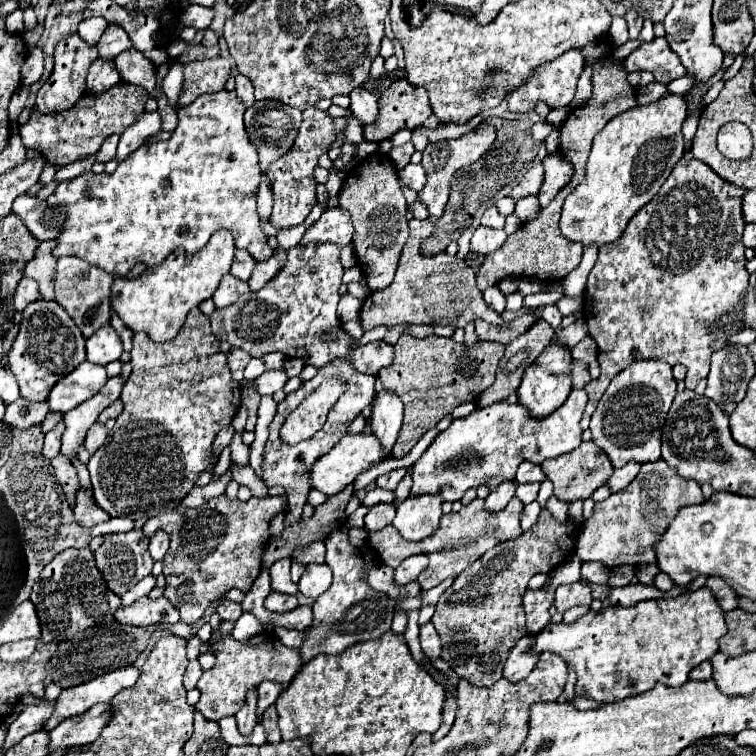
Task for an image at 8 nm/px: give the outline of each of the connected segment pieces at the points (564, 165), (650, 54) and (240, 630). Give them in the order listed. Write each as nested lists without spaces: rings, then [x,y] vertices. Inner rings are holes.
[[[549,154],[543,160],[543,164],[545,164],[545,176],[537,198],[539,198],[539,204],[545,208],[555,198],[555,194],[571,180],[573,166],[561,154]]]
[[[665,38],[643,42],[623,60],[623,68],[625,72],[653,72],[655,80],[661,84],[669,84],[671,80],[677,80],[687,74],[685,66],[681,64],[681,60],[677,60],[677,54],[669,48]]]
[[[243,612],[243,614],[241,614],[241,618],[235,622],[235,628],[233,628],[231,636],[233,636],[235,640],[243,642],[243,640],[253,638],[253,636],[257,636],[257,634],[261,634],[261,632],[263,632],[261,622],[257,622],[257,618],[255,618],[253,614]]]

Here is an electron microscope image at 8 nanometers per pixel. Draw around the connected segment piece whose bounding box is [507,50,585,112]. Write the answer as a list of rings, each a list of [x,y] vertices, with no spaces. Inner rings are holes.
[[[569,50],[569,52],[561,54],[557,60],[541,66],[535,76],[531,76],[523,86],[519,86],[517,90],[513,90],[507,96],[507,102],[509,102],[511,112],[529,112],[529,110],[535,108],[535,104],[539,100],[545,102],[549,108],[569,106],[571,100],[573,100],[573,96],[575,96],[577,80],[579,80],[579,76],[583,72],[583,66],[585,66],[585,60],[583,60],[583,56],[581,56],[579,50]]]

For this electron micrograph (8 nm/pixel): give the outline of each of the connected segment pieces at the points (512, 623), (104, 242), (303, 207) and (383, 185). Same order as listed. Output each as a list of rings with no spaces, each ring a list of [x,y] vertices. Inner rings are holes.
[[[545,508],[531,530],[523,532],[517,540],[497,544],[497,548],[485,552],[481,560],[473,562],[455,578],[455,584],[441,596],[431,622],[441,636],[441,658],[459,678],[481,688],[493,686],[503,676],[501,672],[513,644],[527,636],[521,602],[527,582],[541,568],[557,568],[563,564],[573,554],[579,532],[581,522],[567,520],[561,524]]]
[[[219,90],[215,94],[203,94],[193,104],[177,110],[179,126],[167,142],[141,146],[113,174],[83,172],[69,182],[61,182],[55,194],[47,198],[51,206],[63,204],[67,210],[67,222],[57,238],[59,246],[53,250],[53,256],[77,256],[109,274],[125,276],[139,262],[145,262],[147,268],[161,264],[179,246],[193,254],[207,244],[213,232],[225,228],[235,236],[237,248],[247,250],[257,262],[269,260],[273,248],[267,244],[255,210],[261,182],[259,156],[243,126],[243,112],[245,104],[237,100],[235,92]]]
[[[307,108],[303,112],[303,122],[299,128],[299,134],[295,138],[295,144],[291,146],[289,152],[285,152],[285,156],[281,156],[277,162],[273,162],[265,174],[269,176],[271,188],[273,188],[273,212],[271,212],[271,224],[275,228],[289,228],[289,226],[297,226],[301,224],[311,208],[317,204],[317,182],[315,182],[315,168],[317,168],[317,160],[321,154],[325,154],[329,150],[329,146],[335,142],[335,138],[339,136],[339,130],[333,124],[333,118],[319,110],[319,108]]]
[[[381,152],[361,160],[355,168],[349,170],[347,180],[339,192],[339,206],[351,212],[355,236],[353,246],[359,260],[359,268],[367,278],[367,286],[375,290],[383,290],[393,282],[401,248],[407,242],[409,226],[407,226],[407,202],[397,182],[397,170],[389,162],[389,158]]]

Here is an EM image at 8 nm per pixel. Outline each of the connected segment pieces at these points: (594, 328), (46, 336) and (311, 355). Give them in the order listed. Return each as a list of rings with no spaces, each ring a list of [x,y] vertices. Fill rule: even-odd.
[[[683,154],[683,158],[675,164],[675,170],[671,172],[671,176],[665,180],[665,184],[661,186],[661,190],[657,192],[657,196],[645,204],[629,222],[629,226],[625,228],[623,236],[619,240],[615,240],[613,244],[605,244],[599,248],[599,258],[589,274],[589,282],[587,282],[587,294],[585,294],[585,322],[589,326],[589,336],[597,342],[599,346],[599,366],[601,366],[601,376],[597,380],[591,380],[585,390],[589,394],[589,402],[587,402],[587,408],[583,412],[583,418],[581,418],[581,428],[587,430],[589,428],[589,418],[591,414],[595,412],[595,406],[597,402],[601,400],[603,392],[607,390],[609,382],[613,380],[613,376],[617,376],[621,370],[625,370],[631,362],[635,360],[663,360],[671,366],[675,364],[683,364],[687,368],[687,382],[685,386],[689,390],[695,390],[695,386],[699,384],[701,378],[707,378],[709,374],[709,364],[711,364],[711,342],[717,340],[717,338],[725,338],[725,336],[731,336],[731,334],[737,334],[741,330],[741,324],[731,324],[731,326],[725,326],[725,328],[717,328],[717,334],[709,334],[709,328],[727,312],[727,310],[733,310],[737,308],[745,288],[747,288],[747,282],[749,282],[749,272],[745,268],[747,260],[745,260],[745,246],[741,244],[741,236],[743,236],[743,228],[745,228],[745,222],[743,222],[743,216],[741,216],[741,198],[745,194],[745,188],[739,188],[727,180],[723,180],[721,176],[717,176],[705,162],[697,160],[693,154]]]
[[[37,300],[23,310],[21,330],[9,352],[9,370],[19,382],[21,398],[33,402],[45,400],[53,384],[57,384],[61,376],[69,374],[73,368],[77,368],[77,364],[85,360],[85,338],[71,316],[57,302]]]
[[[299,244],[299,246],[291,248],[287,254],[285,268],[281,268],[281,272],[269,284],[265,284],[265,288],[261,288],[259,292],[247,292],[235,304],[215,310],[211,314],[213,334],[219,340],[231,342],[233,348],[245,350],[253,358],[261,358],[261,348],[267,348],[267,352],[283,352],[287,358],[301,358],[303,362],[317,366],[317,368],[329,364],[331,360],[345,358],[353,364],[353,368],[357,372],[377,376],[381,368],[393,364],[393,356],[395,356],[393,346],[379,340],[379,342],[371,342],[367,346],[351,348],[355,340],[343,330],[339,318],[335,316],[335,302],[339,302],[339,298],[341,298],[337,290],[341,286],[341,276],[345,272],[341,266],[341,260],[339,260],[339,252],[341,252],[341,248],[337,248],[335,244],[305,244],[305,246]]]

